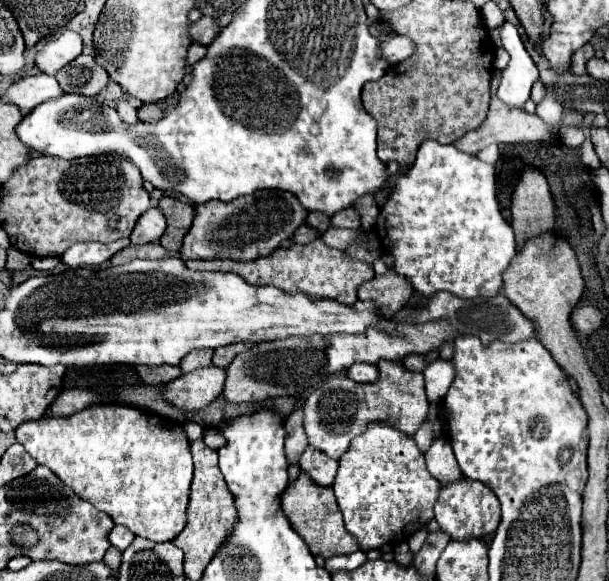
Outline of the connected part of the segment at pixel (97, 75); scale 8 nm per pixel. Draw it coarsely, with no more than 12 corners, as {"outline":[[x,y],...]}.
{"outline":[[82,53],[56,79],[66,93],[96,97],[110,81],[90,53]]}

